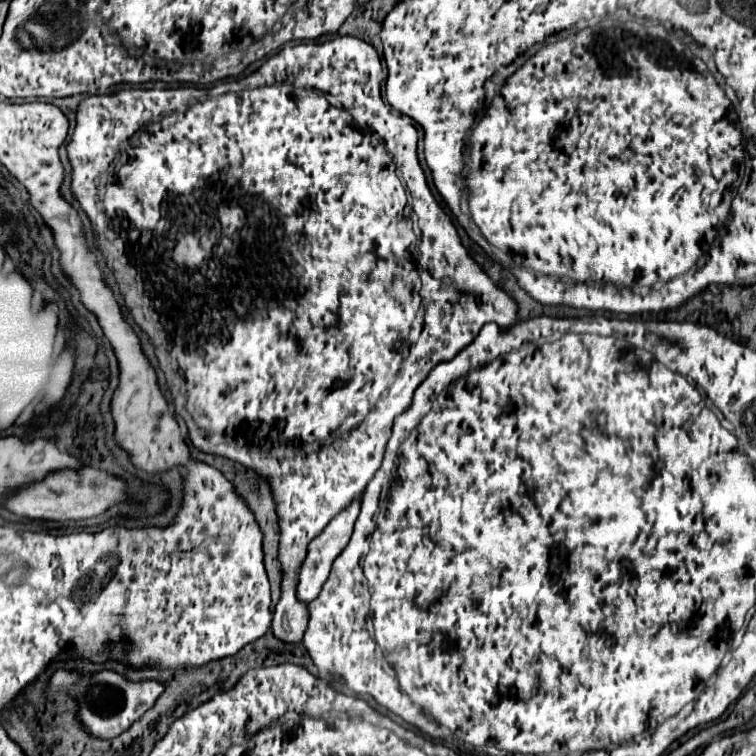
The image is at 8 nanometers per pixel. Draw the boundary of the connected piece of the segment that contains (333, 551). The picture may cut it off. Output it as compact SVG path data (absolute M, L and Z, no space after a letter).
M359 497L347 507L347 511L341 511L309 543L309 553L299 571L299 585L297 585L297 597L303 599L305 603L313 601L319 595L325 579L329 577L335 557L349 543L357 515L359 515Z

